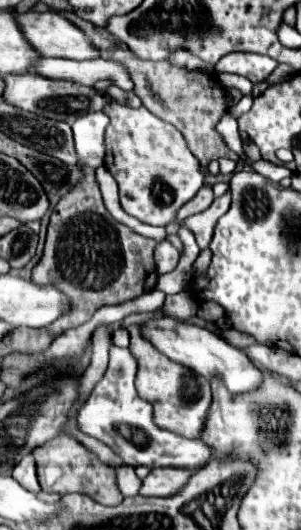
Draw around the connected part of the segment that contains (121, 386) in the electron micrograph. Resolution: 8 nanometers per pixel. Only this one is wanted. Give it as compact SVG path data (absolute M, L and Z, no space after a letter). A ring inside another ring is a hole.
M110 348L110 364L104 374L104 378L98 382L94 392L90 394L88 402L78 412L78 428L92 436L102 440L106 446L114 450L128 466L146 466L150 470L154 468L184 468L184 470L200 470L208 464L208 460L214 456L214 450L206 446L202 440L188 440L180 434L166 432L160 426L154 424L152 406L150 402L142 400L136 394L134 378L138 362L130 354L128 348Z

